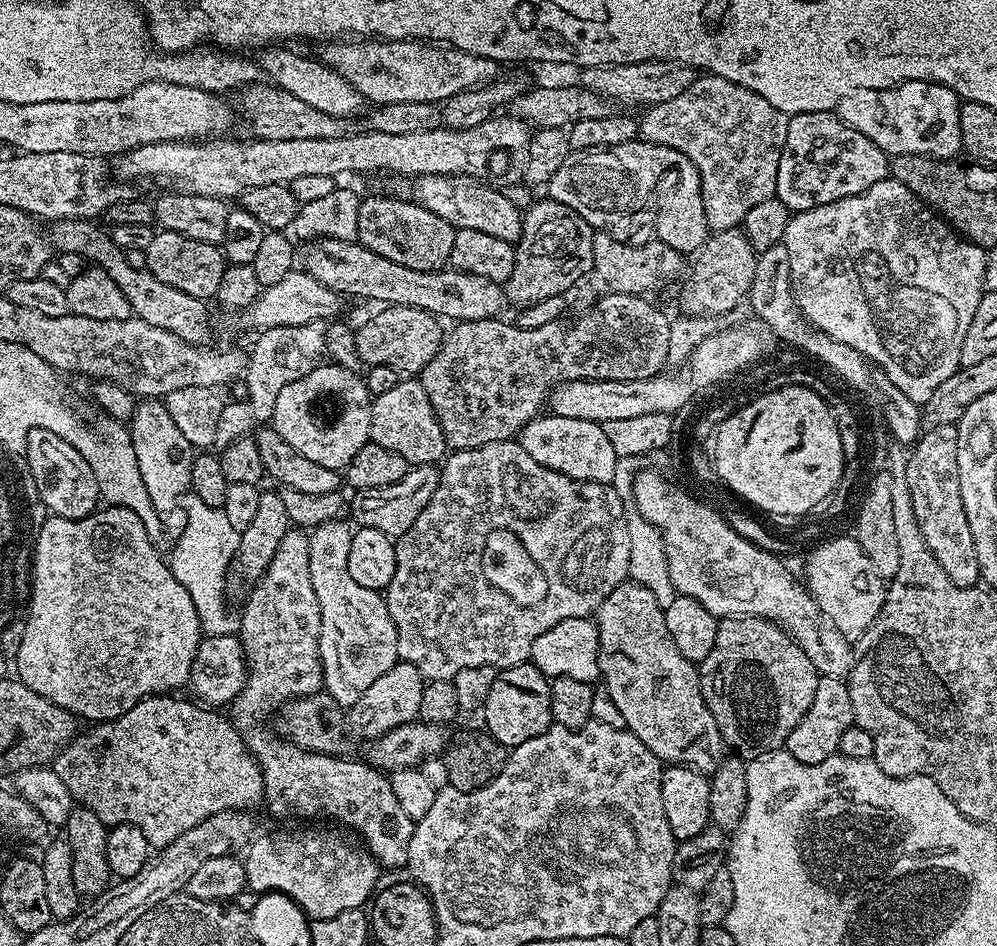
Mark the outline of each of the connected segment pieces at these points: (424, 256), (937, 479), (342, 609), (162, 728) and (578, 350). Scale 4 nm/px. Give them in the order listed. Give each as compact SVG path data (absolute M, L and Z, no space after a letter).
M386 196L361 199L358 210L359 243L374 250L374 254L382 254L382 258L390 258L390 262L398 262L398 266L439 272L451 261L456 230L421 204L408 200L390 200Z
M957 425L934 426L922 431L907 458L906 482L914 502L914 518L918 518L918 530L922 530L926 546L930 546L930 554L934 554L938 566L946 570L954 586L977 587L981 583L978 550L974 550L974 534L970 534L970 522L966 522L958 482Z
M343 519L327 520L308 532L310 548L310 582L318 594L322 614L320 627L320 661L324 671L323 691L334 698L341 708L348 710L358 698L386 670L395 666L400 655L398 634L390 618L387 599L380 592L358 586L350 578L348 569L348 543L353 529L343 524Z
M157 694L155 696L146 696L135 704L126 714L122 714L113 720L96 722L91 725L89 732L81 731L73 736L71 742L59 752L51 762L54 774L66 782L66 790L70 790L73 801L77 805L89 808L106 825L114 824L133 824L146 834L149 845L153 849L159 850L166 847L174 838L180 834L186 834L186 830L194 830L206 818L210 818L219 812L234 812L237 810L251 809L251 804L261 803L264 800L264 775L260 772L260 767L256 765L256 760L252 757L248 747L244 744L244 738L238 729L232 725L231 719L227 715L219 716L219 711L213 710L208 706L201 706L199 703L188 700L175 700L177 697L172 694Z
M608 292L597 302L593 312L568 325L553 322L537 328L519 328L515 322L507 324L504 318L453 323L447 329L438 354L434 354L418 373L422 390L426 390L430 406L434 406L438 426L442 426L445 445L459 450L519 437L520 431L541 415L553 388L571 380L645 380L661 375L669 367L672 320L650 301L648 296Z

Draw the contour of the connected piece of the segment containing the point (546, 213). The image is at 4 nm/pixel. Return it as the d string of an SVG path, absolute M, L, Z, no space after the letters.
M543 198L536 205L525 211L521 219L520 239L515 242L516 261L514 262L514 273L522 274L528 272L528 280L519 280L513 278L503 285L504 295L509 301L512 300L516 306L527 306L542 302L542 298L554 298L555 296L564 296L568 291L583 278L587 272L593 271L594 262L594 229L592 225L586 222L570 206L562 206L558 201L551 198Z

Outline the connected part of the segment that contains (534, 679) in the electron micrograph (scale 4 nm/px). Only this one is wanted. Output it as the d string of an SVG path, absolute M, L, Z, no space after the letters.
M531 662L499 669L482 709L483 727L488 735L509 750L522 746L522 742L530 742L530 738L538 738L554 723L550 710L551 689L549 677Z

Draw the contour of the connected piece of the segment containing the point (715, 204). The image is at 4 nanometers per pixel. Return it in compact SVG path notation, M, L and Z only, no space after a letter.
M711 74L701 75L686 90L682 90L682 94L677 94L676 97L670 98L667 102L653 104L645 112L648 113L646 113L644 117L641 115L638 120L639 135L643 137L643 139L648 140L651 144L670 146L674 150L686 154L686 158L690 158L690 162L694 162L694 166L700 175L702 206L706 210L706 222L712 232L740 228L741 225L743 225L746 214L750 214L750 210L754 210L754 206L758 206L758 202L766 202L775 197L776 183L778 182L778 158L782 154L782 146L786 142L786 130L788 129L788 121L790 119L789 113L778 110L774 106L770 106L770 102L766 102L766 98L754 94L748 88L743 88L741 84L735 84L726 78Z

